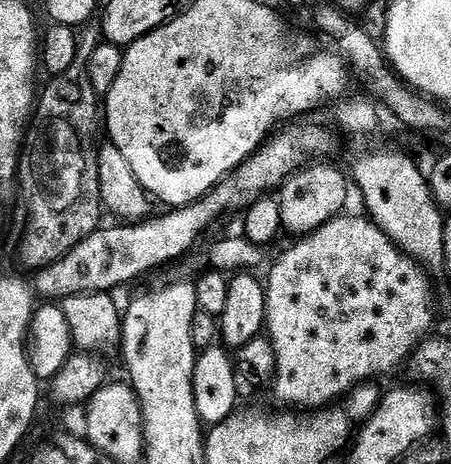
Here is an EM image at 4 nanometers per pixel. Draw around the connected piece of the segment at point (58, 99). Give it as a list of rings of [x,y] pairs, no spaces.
[[[88,25],[79,32],[76,41],[76,56],[74,57],[74,65],[70,65],[70,69],[66,69],[66,73],[55,76],[51,80],[52,84],[48,88],[41,90],[38,95],[38,102],[34,107],[34,123],[36,119],[36,132],[31,132],[30,137],[25,138],[18,160],[18,184],[24,190],[24,203],[28,206],[28,224],[24,227],[24,255],[28,258],[28,263],[35,269],[43,269],[57,263],[62,257],[66,257],[66,253],[70,253],[70,249],[77,247],[82,241],[86,241],[86,237],[90,237],[95,231],[101,230],[100,215],[105,214],[104,202],[102,201],[102,193],[100,192],[100,182],[98,181],[98,142],[96,138],[102,135],[102,99],[96,94],[94,85],[90,85],[90,73],[88,72],[88,62],[90,56],[94,54],[94,49],[102,41],[102,31],[99,26],[92,27]]]

